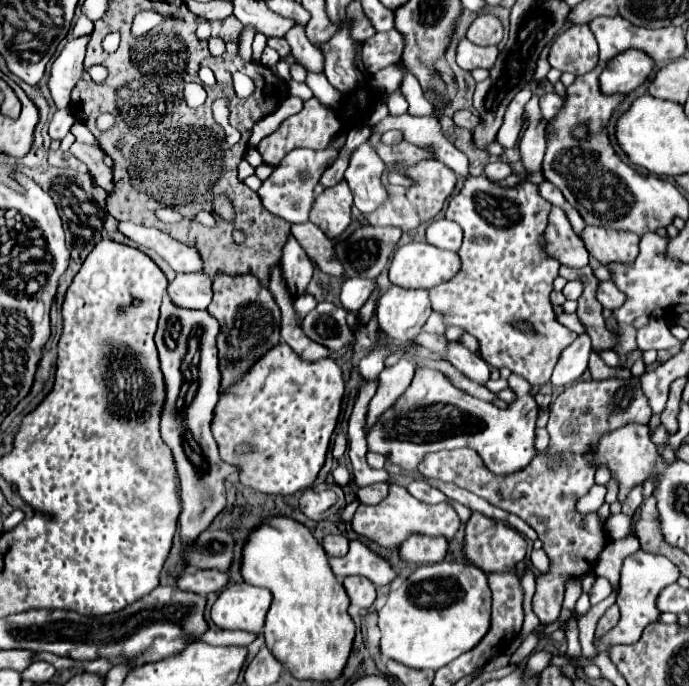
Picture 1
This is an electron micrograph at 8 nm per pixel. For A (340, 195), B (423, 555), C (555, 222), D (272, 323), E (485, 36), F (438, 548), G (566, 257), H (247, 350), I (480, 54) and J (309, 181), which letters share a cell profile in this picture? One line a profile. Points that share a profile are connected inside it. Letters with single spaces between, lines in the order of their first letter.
A
B F
C G
D H
E
I
J

